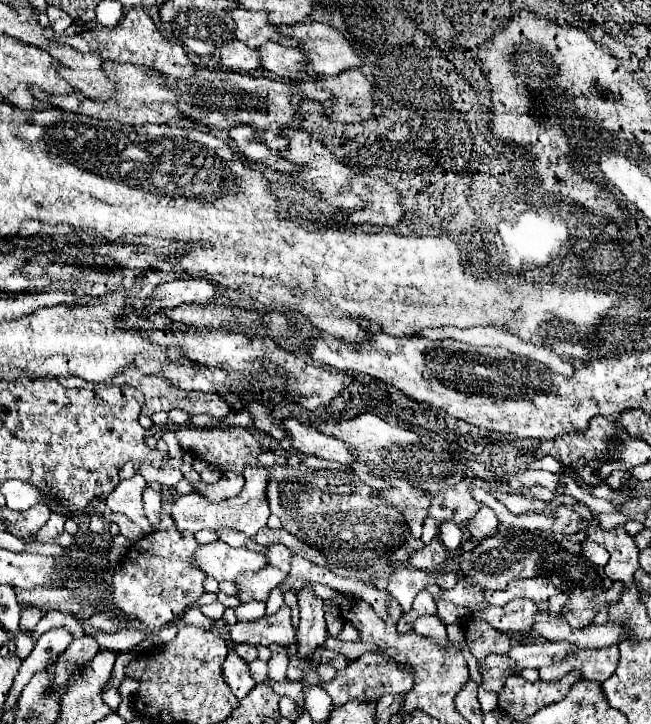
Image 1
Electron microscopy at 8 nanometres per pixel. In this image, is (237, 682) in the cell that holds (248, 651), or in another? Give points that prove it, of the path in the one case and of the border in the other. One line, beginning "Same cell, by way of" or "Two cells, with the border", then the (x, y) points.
Two cells, with the border (232, 647), (236, 651), (236, 654), (240, 656), (242, 660), (245, 660), (247, 663)

